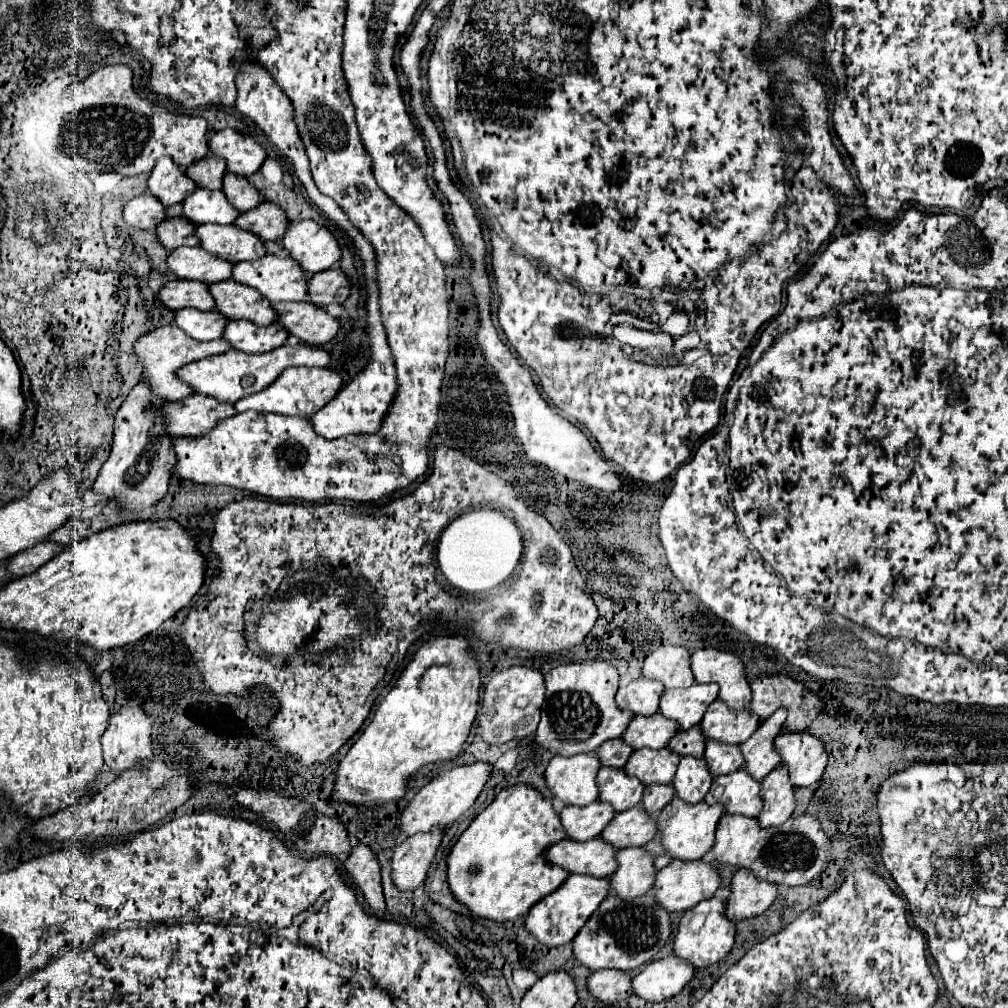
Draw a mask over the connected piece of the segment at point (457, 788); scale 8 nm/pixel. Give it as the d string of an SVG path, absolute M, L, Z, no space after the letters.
M474 762L468 766L440 772L432 782L422 786L418 790L418 794L410 800L410 804L406 804L404 810L398 814L398 830L404 836L432 832L434 826L444 830L446 826L456 822L474 804L482 786L486 784L490 772L492 772L492 764L486 764L486 762Z

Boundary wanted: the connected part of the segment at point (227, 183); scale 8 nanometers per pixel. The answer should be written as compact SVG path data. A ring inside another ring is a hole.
M226 174L224 176L224 186L222 192L226 194L228 202L232 202L232 206L238 212L246 212L254 206L260 204L260 194L258 190L244 178L244 176L236 176L236 174Z

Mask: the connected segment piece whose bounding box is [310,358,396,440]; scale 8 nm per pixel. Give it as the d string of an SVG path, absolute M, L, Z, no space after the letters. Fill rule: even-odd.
M368 358L366 366L350 380L346 382L340 392L312 416L314 430L324 438L340 438L346 434L358 434L358 432L376 432L380 430L380 422L396 394L396 374L392 358Z

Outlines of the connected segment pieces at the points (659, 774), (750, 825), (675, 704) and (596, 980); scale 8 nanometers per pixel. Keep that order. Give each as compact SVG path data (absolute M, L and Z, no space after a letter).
M668 748L664 750L634 750L632 756L628 758L624 772L632 778L638 778L644 786L654 786L654 784L670 784L676 766L680 762L680 756L670 752Z
M724 814L716 826L716 842L712 846L714 860L720 864L748 868L756 878L776 886L798 886L816 878L830 860L830 840L812 816L788 818L782 826L760 828L756 818L742 814Z
M692 684L690 688L664 690L660 698L660 714L678 722L680 730L688 730L702 720L706 708L716 700L716 696L716 684Z
M596 970L588 976L588 992L604 1004L618 1004L632 994L630 980L632 976L620 970Z

